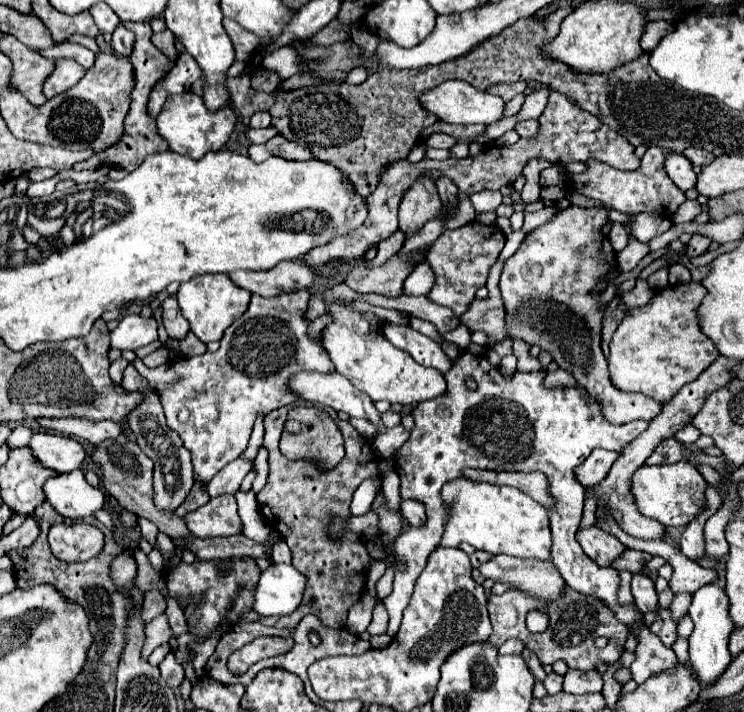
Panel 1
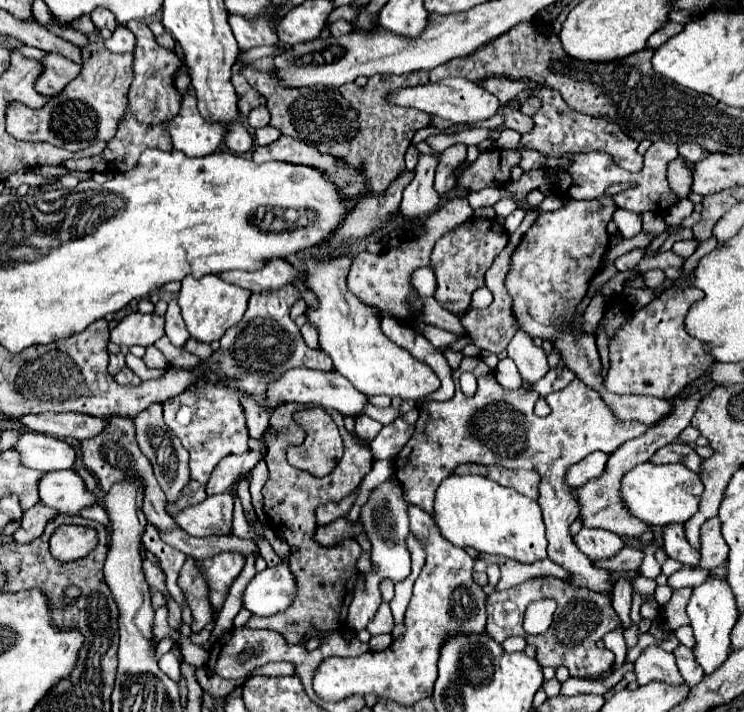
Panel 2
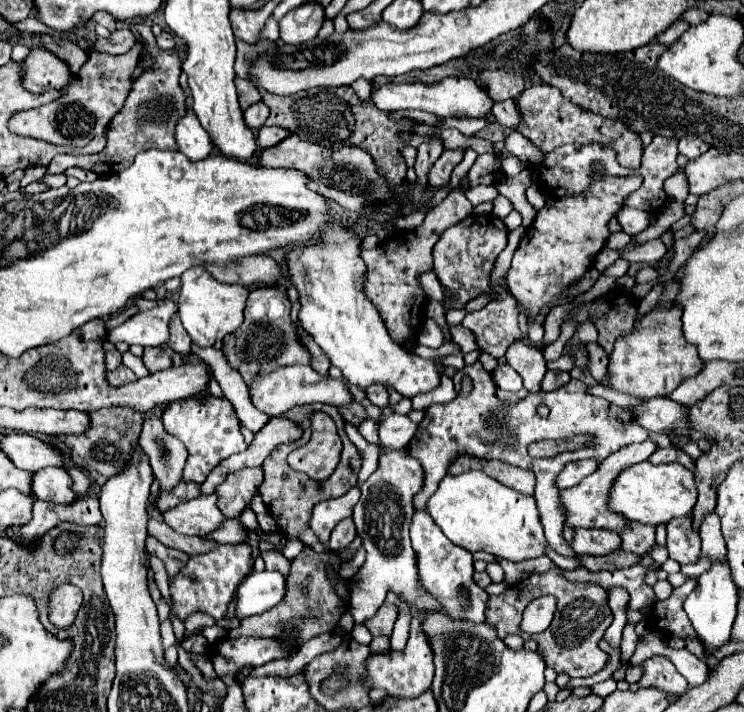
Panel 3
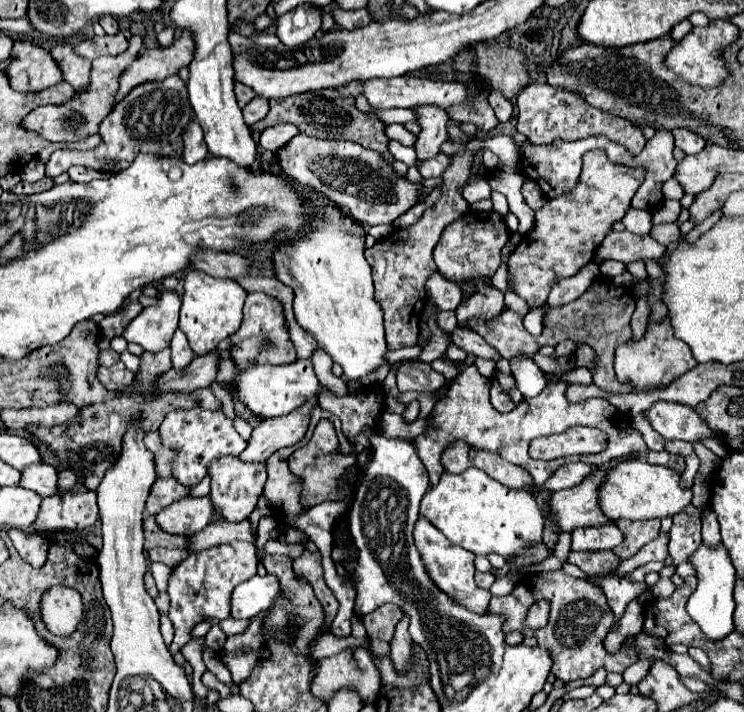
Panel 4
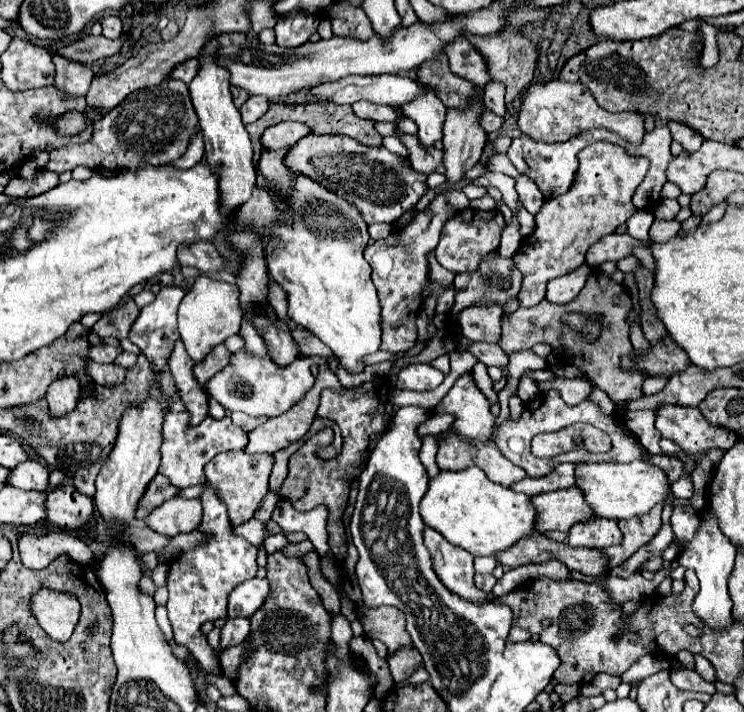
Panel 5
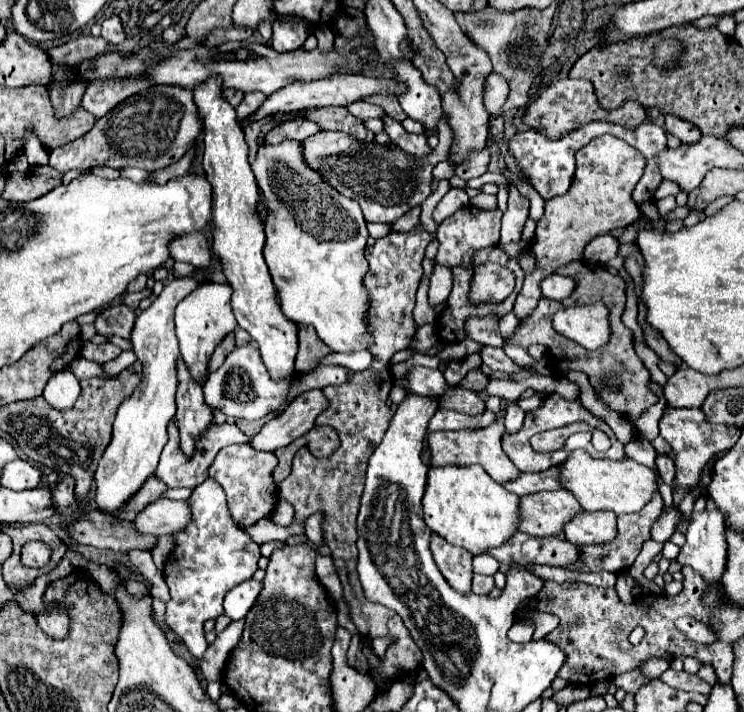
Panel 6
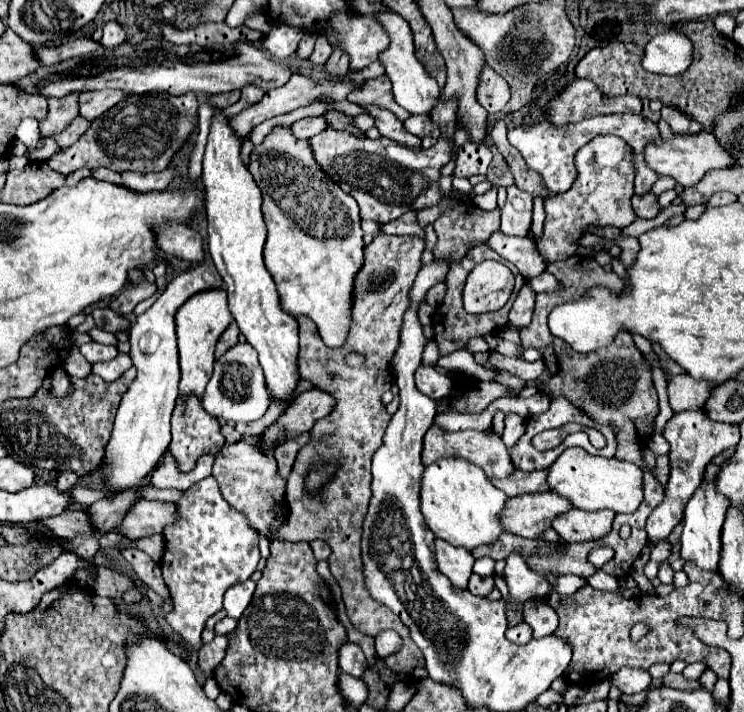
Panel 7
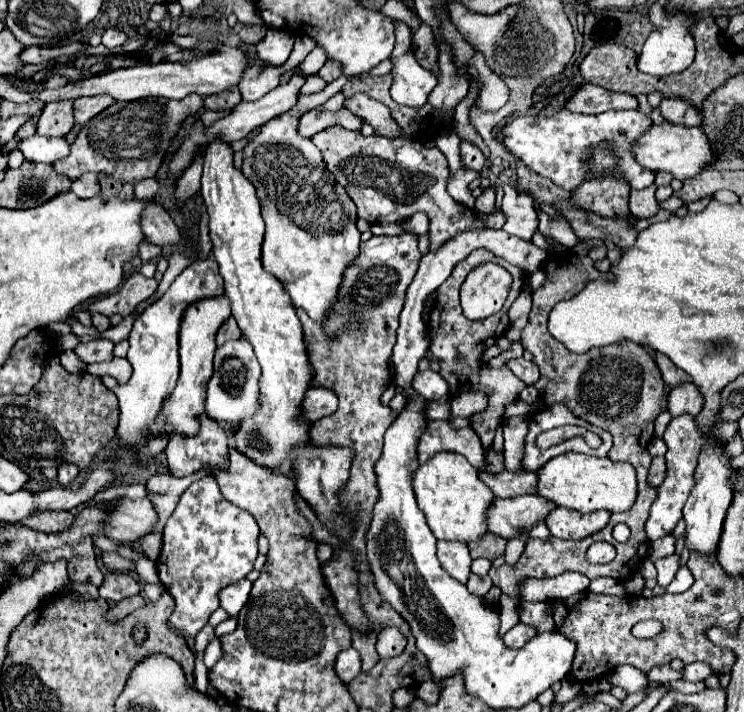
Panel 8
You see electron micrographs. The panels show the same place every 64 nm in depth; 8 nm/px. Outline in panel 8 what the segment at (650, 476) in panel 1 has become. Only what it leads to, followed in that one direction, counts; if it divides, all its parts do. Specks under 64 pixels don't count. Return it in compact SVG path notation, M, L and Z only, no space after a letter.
M566 452L552 458L544 468L538 470L540 474L540 496L554 500L558 506L572 508L578 512L628 512L636 502L636 470L628 462L614 462L610 458L594 458L588 454Z

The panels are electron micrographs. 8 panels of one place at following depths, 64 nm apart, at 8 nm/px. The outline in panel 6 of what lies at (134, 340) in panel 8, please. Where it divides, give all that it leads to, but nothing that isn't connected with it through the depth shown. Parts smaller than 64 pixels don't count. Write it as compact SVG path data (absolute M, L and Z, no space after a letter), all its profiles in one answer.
M196 274L194 278L178 278L164 286L162 294L138 314L132 328L130 342L134 344L134 354L142 362L144 376L142 386L136 388L134 396L124 400L118 408L114 420L112 442L108 444L100 466L94 474L96 478L96 504L102 512L116 512L128 504L128 500L142 488L142 484L156 472L160 452L168 440L166 424L176 412L174 394L176 394L176 356L178 356L178 338L174 330L174 310L180 300L184 300L204 276Z

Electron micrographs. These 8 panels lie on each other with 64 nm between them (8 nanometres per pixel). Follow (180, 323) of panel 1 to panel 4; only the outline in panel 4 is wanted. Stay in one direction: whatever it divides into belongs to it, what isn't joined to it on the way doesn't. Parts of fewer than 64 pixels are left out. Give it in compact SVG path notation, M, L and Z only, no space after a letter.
M180 328L174 332L170 348L172 348L172 364L174 364L176 370L182 370L184 366L188 366L192 362L194 352L188 346L188 340L186 340L186 336L184 336L184 332Z

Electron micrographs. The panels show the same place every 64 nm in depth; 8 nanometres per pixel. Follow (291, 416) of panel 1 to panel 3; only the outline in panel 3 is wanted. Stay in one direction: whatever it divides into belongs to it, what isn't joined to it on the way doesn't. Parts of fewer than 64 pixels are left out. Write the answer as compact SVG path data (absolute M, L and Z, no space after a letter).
M312 412L312 438L288 454L290 468L308 474L312 480L326 480L340 462L342 442L334 420L324 412Z

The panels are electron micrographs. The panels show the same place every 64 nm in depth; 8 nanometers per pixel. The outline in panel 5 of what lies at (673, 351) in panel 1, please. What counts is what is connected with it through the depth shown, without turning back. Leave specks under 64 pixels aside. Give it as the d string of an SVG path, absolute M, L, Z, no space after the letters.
M666 334L662 340L650 344L646 352L632 350L630 356L622 356L620 368L626 372L644 372L648 378L670 378L674 372L682 372L692 362L688 354Z

